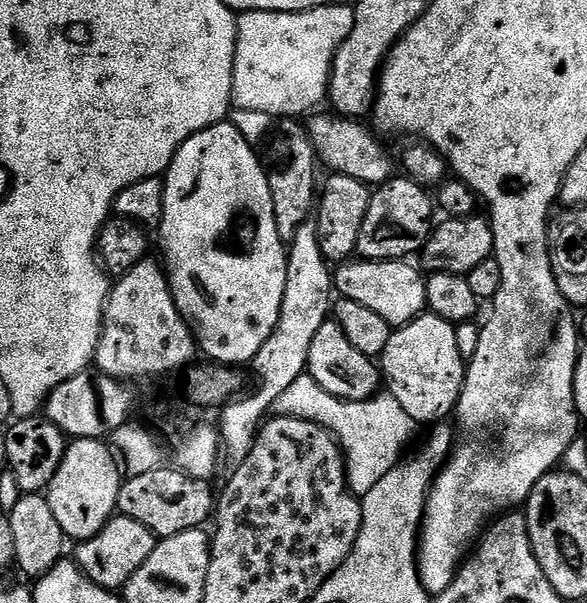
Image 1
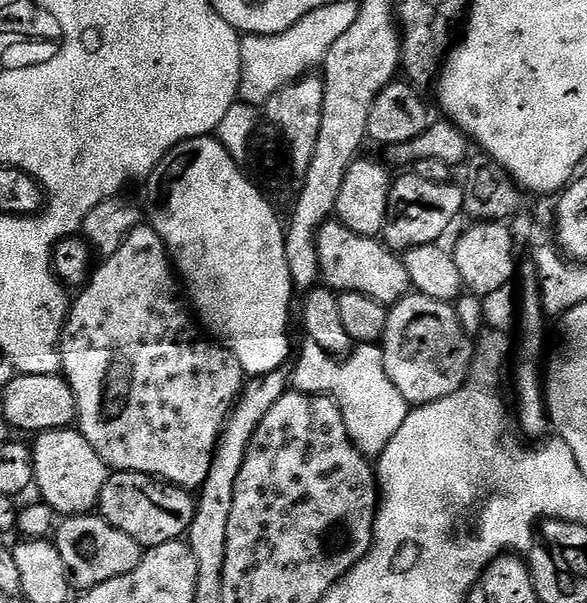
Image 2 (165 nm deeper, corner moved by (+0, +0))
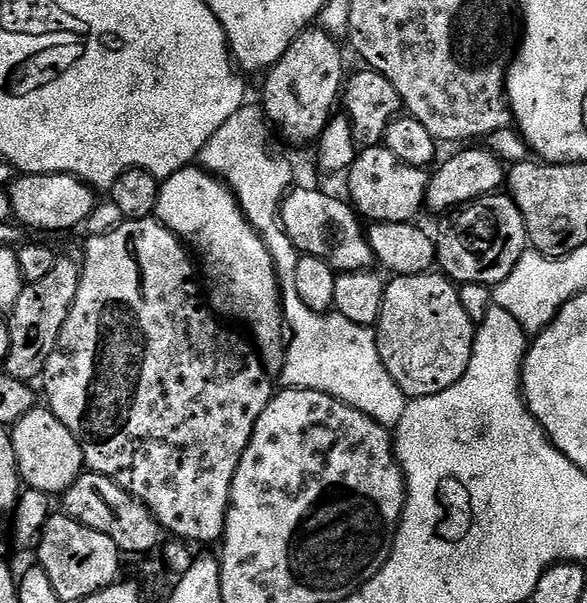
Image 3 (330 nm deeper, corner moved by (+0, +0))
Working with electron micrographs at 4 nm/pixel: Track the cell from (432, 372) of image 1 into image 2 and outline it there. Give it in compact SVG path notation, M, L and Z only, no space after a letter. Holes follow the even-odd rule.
M409 294L388 308L382 347L386 374L390 374L390 382L398 386L398 394L402 394L402 398L406 398L410 406L438 402L442 398L454 395L468 381L472 370L473 337L468 336L466 330L462 330L452 304L443 304L429 296Z

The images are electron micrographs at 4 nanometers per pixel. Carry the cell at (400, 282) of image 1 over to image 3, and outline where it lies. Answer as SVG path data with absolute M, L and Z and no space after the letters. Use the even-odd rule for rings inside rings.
M296 186L282 200L279 221L297 253L322 258L322 262L329 264L338 274L362 272L373 267L374 257L372 247L368 245L365 227L347 199L327 196L316 188Z

